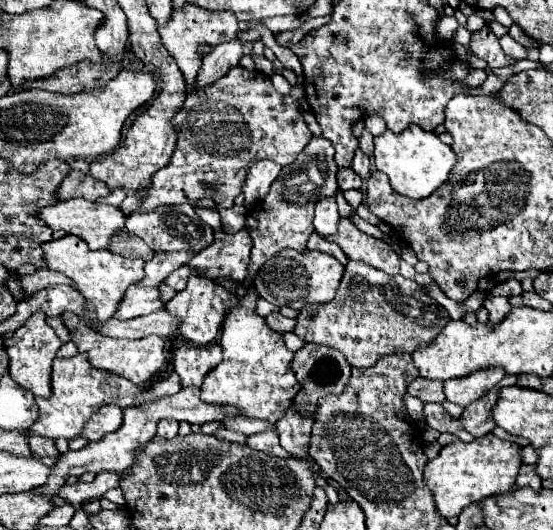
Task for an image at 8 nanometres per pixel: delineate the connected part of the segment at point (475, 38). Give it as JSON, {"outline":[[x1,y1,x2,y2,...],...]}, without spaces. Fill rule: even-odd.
{"outline":[[482,27,480,31,474,31,472,33,472,39,470,39,470,51,484,59,488,63,490,69,498,69,498,67,510,67,516,63,514,57,506,55,498,43,498,37,488,29,488,27]]}

